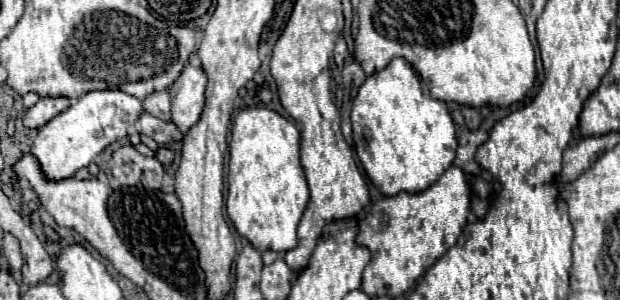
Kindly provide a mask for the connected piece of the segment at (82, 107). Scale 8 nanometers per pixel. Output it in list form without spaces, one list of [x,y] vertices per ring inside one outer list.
[[[121,90],[87,92],[85,96],[75,100],[73,106],[57,114],[37,132],[29,152],[37,158],[41,172],[47,180],[59,182],[65,178],[73,178],[75,172],[89,166],[105,146],[127,136],[129,126],[139,118],[141,112],[143,102]]]

